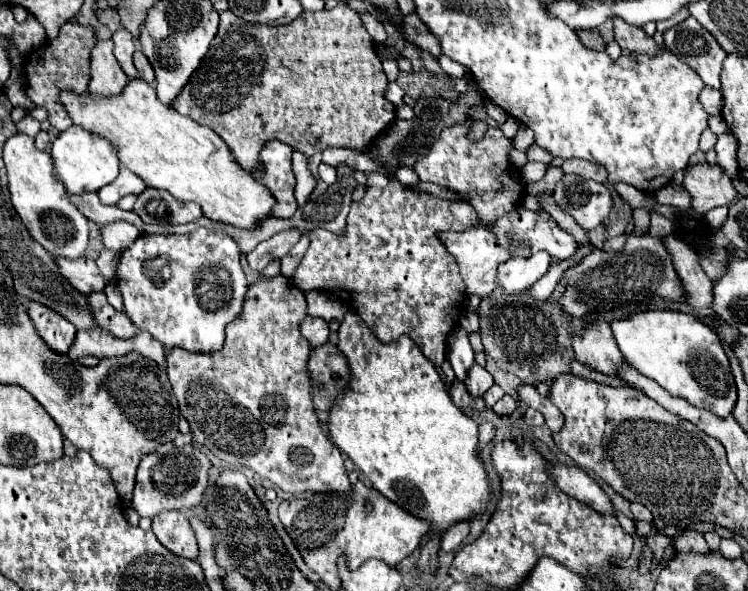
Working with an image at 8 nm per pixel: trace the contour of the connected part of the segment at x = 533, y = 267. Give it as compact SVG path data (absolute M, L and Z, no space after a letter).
M535 253L527 259L509 259L499 267L499 283L511 295L527 291L537 279L541 279L551 267L549 253Z

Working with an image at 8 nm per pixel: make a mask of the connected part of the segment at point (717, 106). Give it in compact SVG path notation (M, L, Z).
M703 87L701 93L699 93L699 103L701 103L701 107L703 107L709 115L721 115L723 95L721 95L717 89Z

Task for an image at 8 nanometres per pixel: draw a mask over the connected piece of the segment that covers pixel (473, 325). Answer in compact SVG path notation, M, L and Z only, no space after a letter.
M466 312L459 319L461 325L468 333L479 332L479 317L475 312Z

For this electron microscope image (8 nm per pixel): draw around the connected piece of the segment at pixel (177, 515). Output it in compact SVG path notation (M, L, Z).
M163 511L153 517L153 533L175 555L197 559L197 539L189 519L181 511Z

